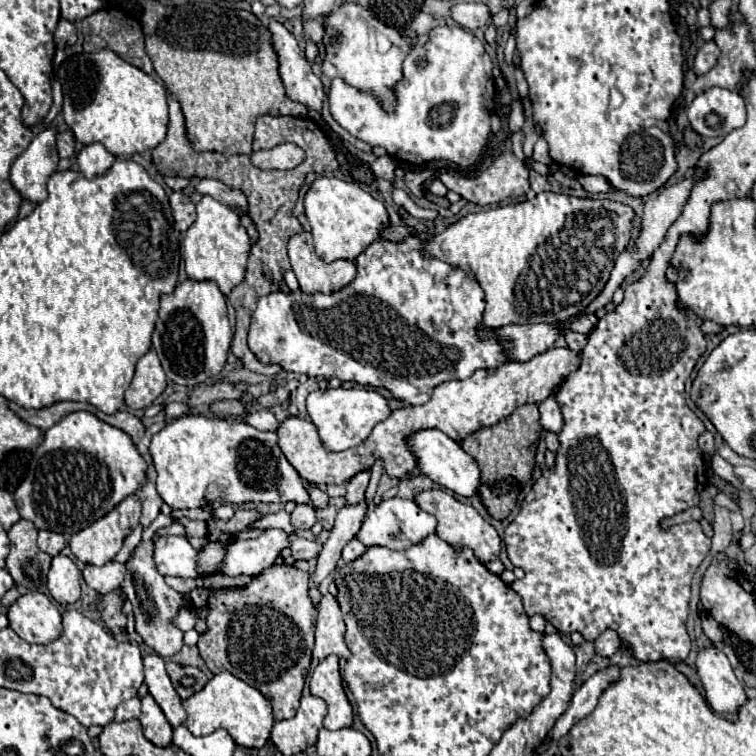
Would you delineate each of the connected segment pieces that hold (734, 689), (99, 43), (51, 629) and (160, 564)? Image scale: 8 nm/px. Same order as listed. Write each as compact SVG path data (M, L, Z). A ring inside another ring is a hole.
M715 647L703 649L697 655L697 673L705 689L705 699L717 713L737 713L747 695L737 681L727 655Z
M101 9L83 19L81 31L85 37L83 49L87 53L111 49L127 63L131 63L131 65L139 67L141 71L145 71L147 75L159 79L153 69L143 69L145 39L143 39L141 25L135 19L127 17L123 11Z
M39 591L21 595L7 611L9 627L27 643L51 643L61 635L63 619L51 599Z
M165 535L155 543L153 561L161 575L197 579L201 577L197 571L197 555L199 551L185 535Z

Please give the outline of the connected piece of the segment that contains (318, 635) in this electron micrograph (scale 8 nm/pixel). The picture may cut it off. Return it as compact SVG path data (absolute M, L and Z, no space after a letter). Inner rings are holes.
M325 593L319 603L319 617L315 627L315 649L313 657L325 659L327 655L349 657L351 651L345 645L345 623L337 599L331 593Z

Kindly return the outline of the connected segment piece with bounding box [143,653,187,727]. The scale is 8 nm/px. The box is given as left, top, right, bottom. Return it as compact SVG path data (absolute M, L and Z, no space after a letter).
M153 653L153 655L145 655L143 663L145 663L145 683L149 685L149 693L165 713L171 727L179 727L185 721L187 713L183 709L181 697L173 689L171 679L165 671L165 661Z

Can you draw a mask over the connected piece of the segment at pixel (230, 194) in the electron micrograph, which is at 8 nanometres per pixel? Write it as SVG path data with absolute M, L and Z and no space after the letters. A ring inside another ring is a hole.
M199 179L195 185L195 191L201 195L211 195L213 199L217 199L219 203L225 203L225 205L239 205L247 213L245 195L241 191L229 189L227 185L223 185L217 179Z

